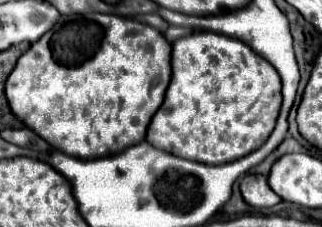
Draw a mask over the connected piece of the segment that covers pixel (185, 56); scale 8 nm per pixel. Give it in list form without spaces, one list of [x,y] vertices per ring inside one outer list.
[[[196,32],[172,44],[172,80],[164,104],[148,126],[146,140],[154,148],[188,160],[232,162],[266,142],[274,130],[280,104],[280,76],[270,62],[236,38]]]

